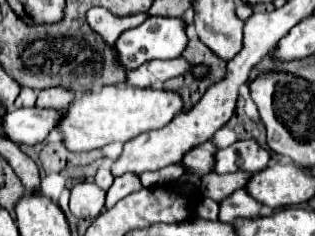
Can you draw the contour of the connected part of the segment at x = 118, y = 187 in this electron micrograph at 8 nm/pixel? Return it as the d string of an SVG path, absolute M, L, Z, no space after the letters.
M125 173L121 177L115 177L113 185L107 189L107 209L111 209L119 199L123 199L129 193L139 191L139 189L143 189L143 185L141 185L141 181L139 181L137 175Z

